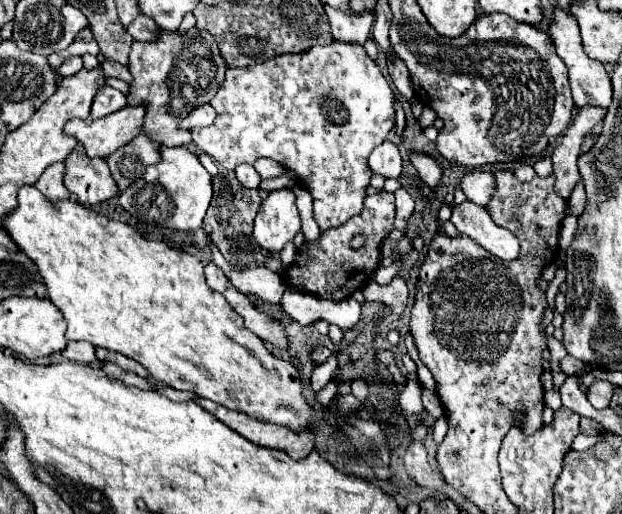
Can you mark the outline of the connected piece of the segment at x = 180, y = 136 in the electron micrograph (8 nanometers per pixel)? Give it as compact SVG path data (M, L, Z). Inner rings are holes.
M192 27L184 37L172 31L160 31L160 39L156 39L154 43L140 43L134 41L132 43L132 51L130 51L130 61L128 61L128 71L132 75L132 83L130 83L130 93L126 95L128 105L130 107L144 107L146 115L144 115L144 125L142 125L142 133L146 137L150 137L152 141L160 143L160 145L168 145L168 147L178 147L178 145L190 145L192 137L190 131L184 131L178 127L178 123L198 105L210 103L210 99L214 97L216 89L220 87L220 81L224 81L224 59L220 57L218 45L214 41L212 35L208 35L202 29Z

